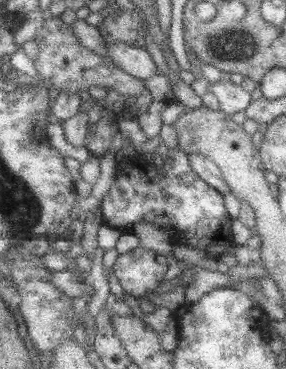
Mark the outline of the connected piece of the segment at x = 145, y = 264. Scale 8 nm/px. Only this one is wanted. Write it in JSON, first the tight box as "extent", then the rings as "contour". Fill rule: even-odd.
{"extent":[111,245,167,298],"contour":[[[138,245],[134,250],[119,254],[111,268],[125,294],[138,298],[150,293],[163,281],[167,263],[164,255]]]}

